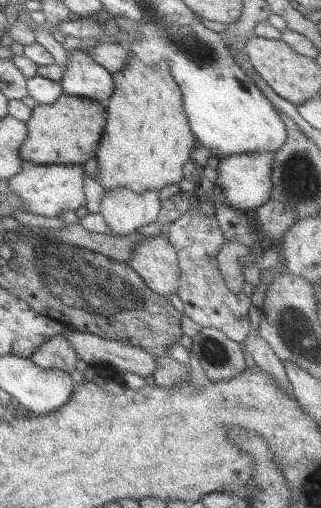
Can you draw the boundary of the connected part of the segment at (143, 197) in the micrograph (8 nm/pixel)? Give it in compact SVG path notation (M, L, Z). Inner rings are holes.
M124 187L109 189L102 196L100 214L110 233L123 237L137 232L140 227L158 221L162 208L159 191L135 193Z

